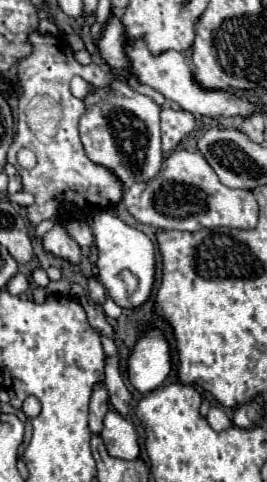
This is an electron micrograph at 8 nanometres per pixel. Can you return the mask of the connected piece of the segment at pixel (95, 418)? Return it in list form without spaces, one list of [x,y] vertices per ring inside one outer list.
[[[97,385],[89,403],[89,429],[95,435],[101,435],[103,431],[103,417],[109,411],[109,397],[107,389],[103,385]]]

